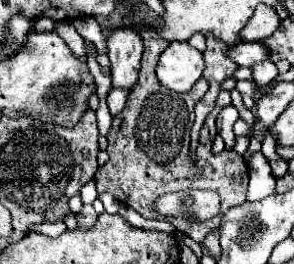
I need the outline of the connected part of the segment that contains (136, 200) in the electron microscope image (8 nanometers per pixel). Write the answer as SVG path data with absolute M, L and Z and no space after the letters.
M150 31L142 35L144 41L144 55L142 55L142 67L140 67L140 79L138 85L130 91L130 99L126 101L126 107L122 113L118 113L112 119L112 127L108 137L108 163L96 171L96 189L98 193L110 193L114 199L118 199L122 205L132 207L146 219L166 219L162 217L152 205L158 197L170 193L170 191L186 191L186 189L212 189L220 195L222 207L220 213L204 223L180 223L172 221L176 225L176 231L192 237L196 243L202 243L204 237L220 227L220 221L224 213L236 205L242 205L246 201L246 187L248 187L248 165L244 163L244 157L238 153L212 153L214 137L218 135L216 129L216 117L222 107L230 105L230 91L222 89L214 109L204 121L204 127L200 131L198 163L190 163L188 147L190 147L190 129L194 125L194 105L204 97L208 91L208 81L202 77L198 83L186 91L186 93L174 93L156 79L156 63L160 53L168 47L164 39L154 39Z

